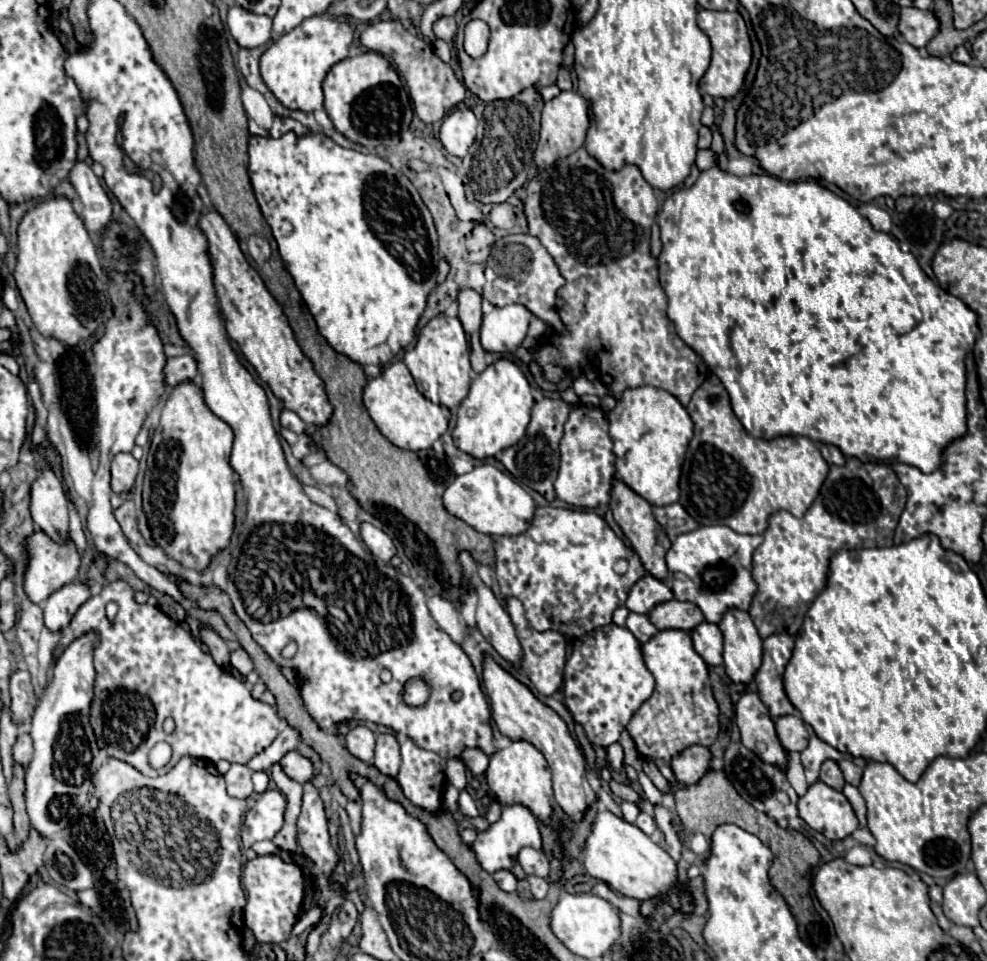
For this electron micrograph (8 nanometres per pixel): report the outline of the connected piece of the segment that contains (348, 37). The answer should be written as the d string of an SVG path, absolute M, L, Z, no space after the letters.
M326 15L308 17L262 53L260 75L284 107L300 111L322 109L322 81L334 63L348 57L352 39L352 27L346 21L336 21Z

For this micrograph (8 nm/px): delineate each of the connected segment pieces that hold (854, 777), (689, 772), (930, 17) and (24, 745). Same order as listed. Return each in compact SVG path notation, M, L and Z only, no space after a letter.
M840 759L838 767L842 769L846 783L850 783L850 785L858 785L860 783L860 767L856 767L850 759Z
M692 745L672 759L672 773L680 785L698 783L708 769L710 769L708 747Z
M904 7L900 11L898 19L898 31L900 35L916 49L924 47L938 31L938 19L932 11L924 13L914 7Z
M20 733L14 743L14 761L26 767L30 759L32 759L32 739L28 733Z

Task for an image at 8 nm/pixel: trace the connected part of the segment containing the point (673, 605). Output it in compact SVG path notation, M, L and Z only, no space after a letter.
M670 599L656 605L648 613L648 617L652 625L656 625L658 629L684 629L684 631L692 631L698 623L704 621L704 615L696 605L678 599Z

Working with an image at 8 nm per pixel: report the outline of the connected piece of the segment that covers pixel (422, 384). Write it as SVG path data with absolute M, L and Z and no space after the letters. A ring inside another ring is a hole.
M442 313L434 319L430 319L418 333L416 345L410 351L406 351L404 363L410 369L418 391L432 403L440 401L444 407L452 409L452 407L458 407L460 401L468 395L468 387L470 387L470 379L472 379L470 345L468 345L466 333L462 329L462 323L458 317L446 317Z

